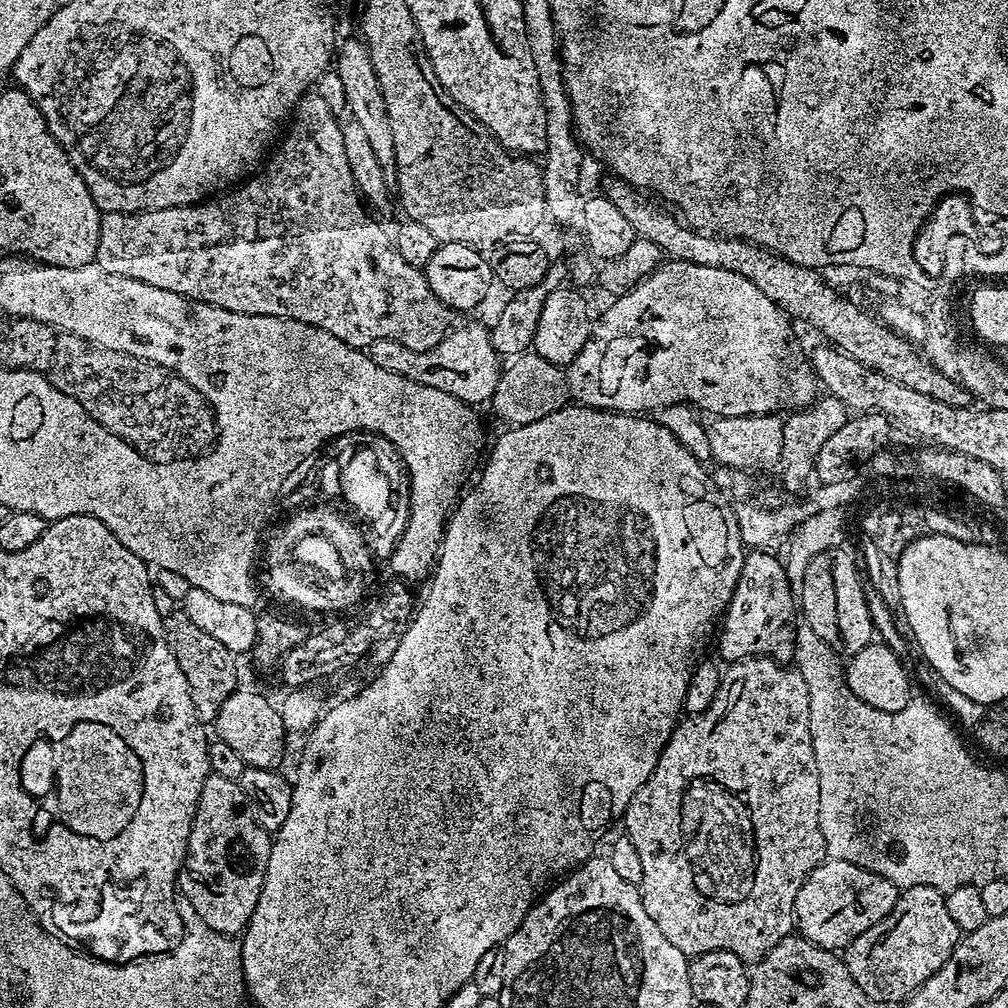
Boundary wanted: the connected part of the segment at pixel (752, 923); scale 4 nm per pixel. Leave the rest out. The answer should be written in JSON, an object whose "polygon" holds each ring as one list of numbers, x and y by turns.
{"polygon":[[750,656,746,660,737,660,729,663,727,667,723,669,720,685,714,694,714,702,710,702,710,706,706,706,704,712,689,715,677,723,676,728,670,734,670,738,662,750,662,754,658,758,658,762,654,766,654,770,650,774,650,778,646,778,646,782,636,791,634,798,630,798,630,802,626,806,622,817,622,823,628,827,626,836,630,842,633,843,634,849,637,850,642,860,642,878,638,885,640,901,642,902,642,906,646,906,646,914,650,914,650,918,654,918,654,926,658,926,658,930,662,930,663,936,666,937,672,945,678,946,678,950,682,950,682,954,689,958,701,956,707,952,726,950,730,954,737,956,738,959,744,961,745,965,755,966,766,953,770,950,774,950,774,946,778,946,778,942,781,938,789,935,789,933,793,931,794,917,792,914,792,902,796,899,798,882,803,880,805,876,810,875,813,868,821,863,826,856,824,839,822,838,822,830,820,829,820,771,818,770,818,762,814,758,814,742,810,738,810,690,806,690,806,678,802,678,802,674,795,667,785,666,781,661,771,659,767,656]]}

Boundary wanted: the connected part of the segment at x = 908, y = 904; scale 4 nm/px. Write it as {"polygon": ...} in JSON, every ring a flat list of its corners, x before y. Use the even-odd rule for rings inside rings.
{"polygon":[[934,886,903,889,894,902,894,910,890,910,882,922,874,922,870,930,862,930,862,934,843,949,842,959,850,970,850,978,862,986,862,994,866,994,869,1001,899,1005,950,958,962,933,946,911,944,898,945,893]]}

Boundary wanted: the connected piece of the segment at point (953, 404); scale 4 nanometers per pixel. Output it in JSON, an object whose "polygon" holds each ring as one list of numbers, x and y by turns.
{"polygon":[[608,178,602,188,602,194,610,198,614,206,618,206,620,213,629,220,630,226,634,226,637,237,657,244,665,257,702,266,718,266,722,270,734,270,734,274,750,278,750,282,754,282,754,286,758,286,758,290,762,290,762,294,766,294,770,302,777,304,785,316,817,328,827,343,839,348,841,352,866,365,870,370,902,382,902,386,926,394,935,401,945,402,951,408,967,408,973,403,973,395,938,371,913,341,905,340,893,332,875,315,872,317,866,312,860,312,854,301,839,296,830,285,824,284,823,278,820,277,823,275,817,269,798,266,768,248,761,248,751,240,741,240,739,236,698,232,695,228,688,227,683,219,677,218,671,211,663,207,655,208,643,191,633,188,631,184,619,178]]}

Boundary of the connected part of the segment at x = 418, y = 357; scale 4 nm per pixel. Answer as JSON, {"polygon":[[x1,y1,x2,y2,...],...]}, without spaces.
{"polygon":[[464,324,453,327,448,335,430,350,410,350,397,340,376,340,368,345,367,354,374,366,390,370,399,376,410,378,422,386,434,386,464,404,487,405,495,392,502,371,501,357,492,348,492,333,480,324]]}

